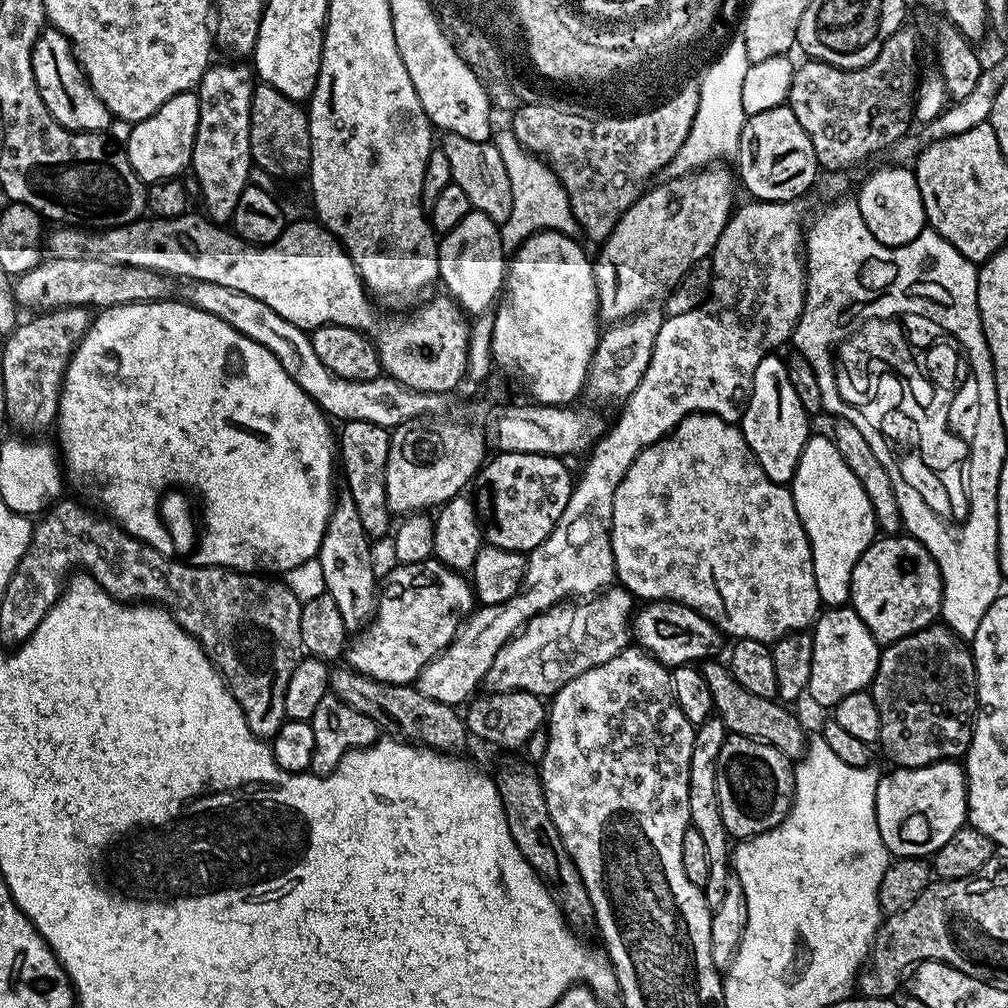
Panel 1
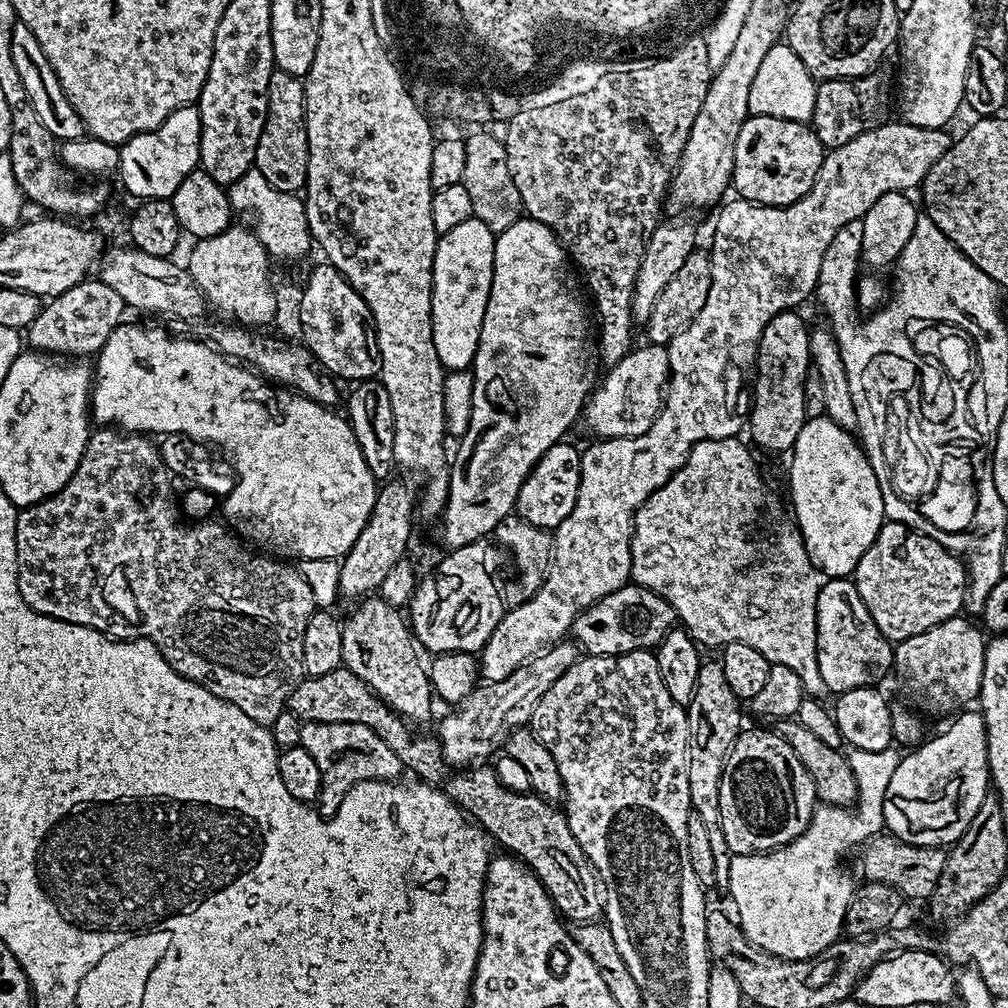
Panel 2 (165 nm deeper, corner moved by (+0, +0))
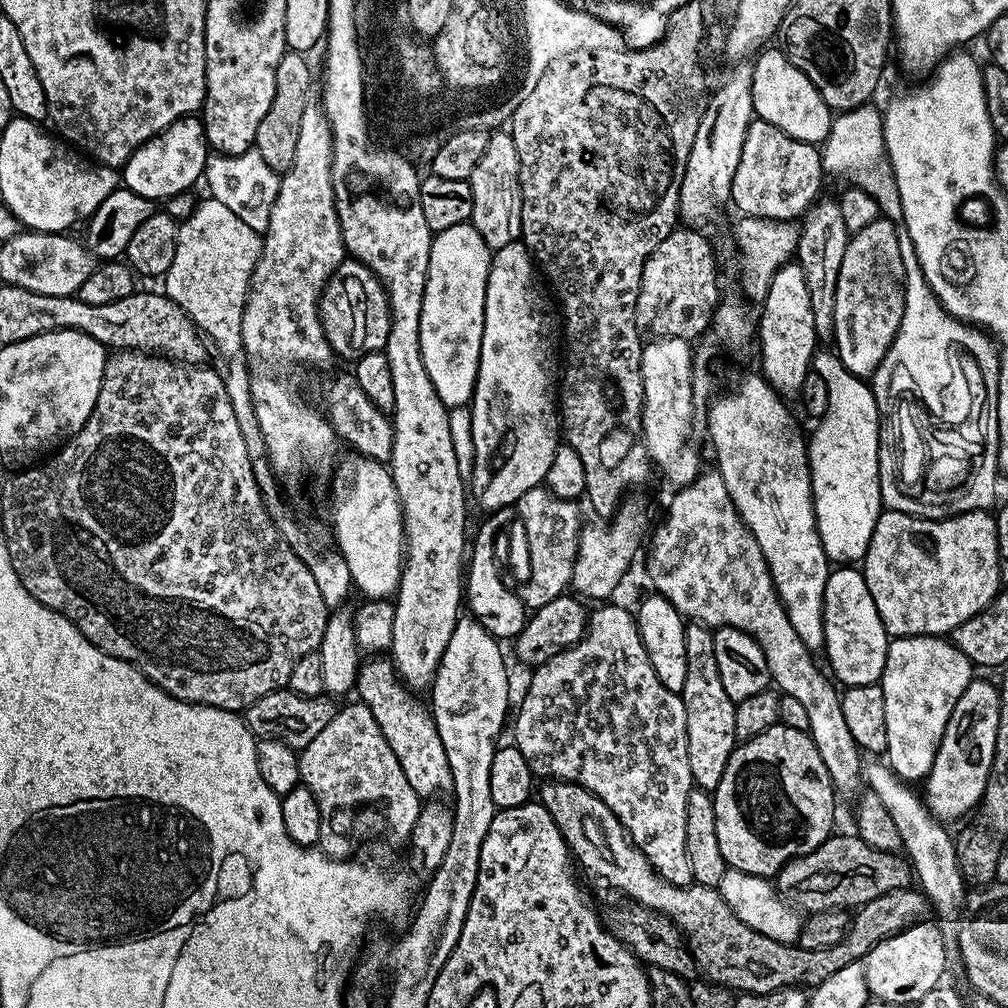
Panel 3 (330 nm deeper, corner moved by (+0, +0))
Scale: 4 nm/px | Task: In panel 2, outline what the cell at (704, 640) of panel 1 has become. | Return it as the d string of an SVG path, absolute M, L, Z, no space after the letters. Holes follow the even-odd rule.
M629 582L580 612L572 624L571 635L589 656L619 656L621 652L655 649L676 623L676 611L670 602L639 584Z

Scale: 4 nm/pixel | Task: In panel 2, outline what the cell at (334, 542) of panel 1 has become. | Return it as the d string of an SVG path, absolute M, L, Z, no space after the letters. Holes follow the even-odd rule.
M372 594L361 599L353 608L356 609L349 614L348 621L345 619L342 624L343 667L358 674L358 678L362 678L362 682L366 682L366 686L370 686L370 690L374 690L374 694L381 696L405 720L417 722L416 720L430 719L432 700L434 701L430 672L426 664L420 661L419 654L421 655L421 653L418 651L418 645L405 613L401 609L395 608L390 602L386 602L379 594Z

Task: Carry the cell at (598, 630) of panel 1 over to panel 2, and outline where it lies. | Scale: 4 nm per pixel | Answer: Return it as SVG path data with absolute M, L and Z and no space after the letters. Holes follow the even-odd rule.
M557 642L533 656L523 668L519 668L517 672L510 674L510 678L484 682L473 688L472 692L462 703L448 710L452 712L446 713L440 720L438 739L440 741L440 749L444 755L445 765L452 767L453 764L456 770L460 770L465 766L475 765L477 762L487 761L484 760L487 756L489 758L495 757L501 751L508 735L516 728L525 727L531 721L532 710L542 698L542 694L546 694L546 690L550 690L550 686L554 686L554 682L558 682L558 678L562 678L565 670L577 659L578 648L575 643Z

